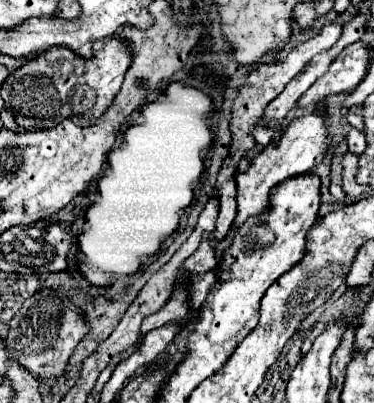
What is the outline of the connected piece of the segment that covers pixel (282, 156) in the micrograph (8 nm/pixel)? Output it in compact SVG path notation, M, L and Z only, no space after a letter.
M316 109L314 113L310 115L304 115L296 121L292 121L288 125L288 129L282 133L282 139L280 141L274 141L270 143L264 151L260 151L250 169L246 173L236 173L236 183L238 183L238 215L236 215L236 221L234 221L234 227L232 231L226 235L224 241L214 241L216 249L218 249L218 255L222 255L230 241L234 239L238 227L250 217L250 215L258 215L262 213L266 207L268 207L268 195L270 195L270 189L276 187L278 183L290 179L290 177L296 177L296 175L302 175L306 173L308 169L312 169L314 165L318 165L322 159L324 159L324 153L328 151L330 147L330 137L328 137L328 131L326 131L326 115L320 115L322 111Z

